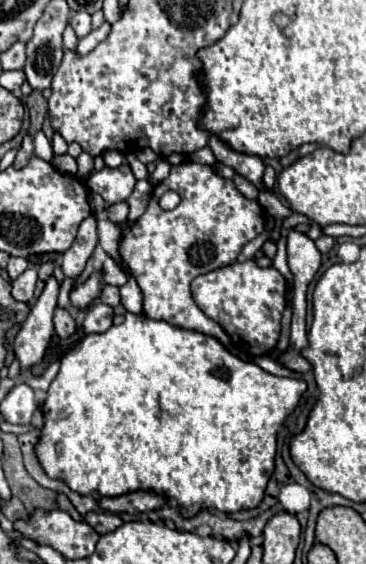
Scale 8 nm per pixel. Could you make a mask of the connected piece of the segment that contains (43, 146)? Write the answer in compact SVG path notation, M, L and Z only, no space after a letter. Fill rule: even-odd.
M37 132L37 136L35 136L35 156L43 158L43 160L47 160L47 162L49 162L51 156L53 156L51 144L49 144L49 140L45 138L43 132Z

